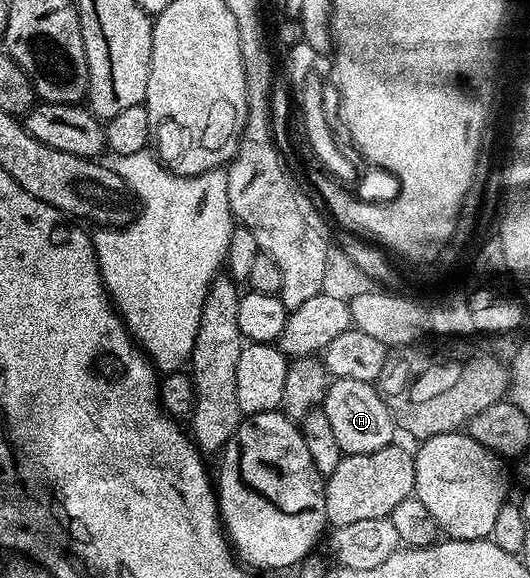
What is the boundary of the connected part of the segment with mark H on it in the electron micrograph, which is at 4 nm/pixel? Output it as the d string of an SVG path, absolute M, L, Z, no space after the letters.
M335 379L328 384L322 411L337 435L337 443L344 454L372 453L396 440L397 426L389 407L383 402L383 394L372 383L361 383L357 379Z

